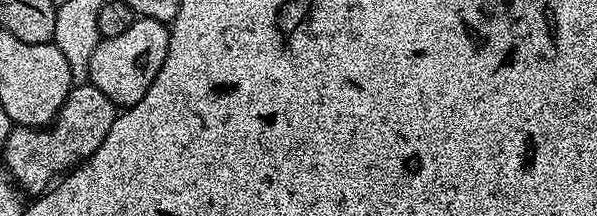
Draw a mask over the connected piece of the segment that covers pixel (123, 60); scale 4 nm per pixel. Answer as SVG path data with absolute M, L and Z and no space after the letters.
M138 17L119 36L113 36L111 39L101 38L91 54L88 85L99 88L99 92L103 92L103 96L107 96L107 100L111 100L118 108L128 108L139 104L139 100L143 100L147 88L151 88L155 76L163 68L163 60L167 60L168 47L169 26L159 20Z

